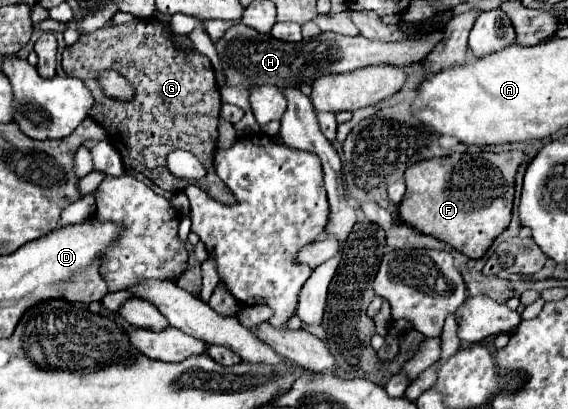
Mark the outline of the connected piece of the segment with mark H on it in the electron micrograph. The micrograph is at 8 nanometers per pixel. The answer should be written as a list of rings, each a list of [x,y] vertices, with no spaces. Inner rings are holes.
[[[234,22],[220,40],[216,40],[216,50],[222,62],[222,70],[226,74],[226,86],[220,88],[222,102],[236,104],[244,110],[244,118],[234,124],[236,136],[242,138],[246,134],[258,132],[256,118],[252,114],[248,96],[252,86],[272,84],[278,88],[298,88],[300,84],[314,84],[320,74],[340,74],[350,72],[354,68],[364,68],[370,64],[410,64],[422,60],[436,44],[442,40],[442,34],[430,34],[424,38],[410,38],[400,42],[372,42],[364,36],[342,36],[336,32],[322,32],[314,38],[302,40],[298,44],[276,40],[270,34],[262,34],[244,22]]]

